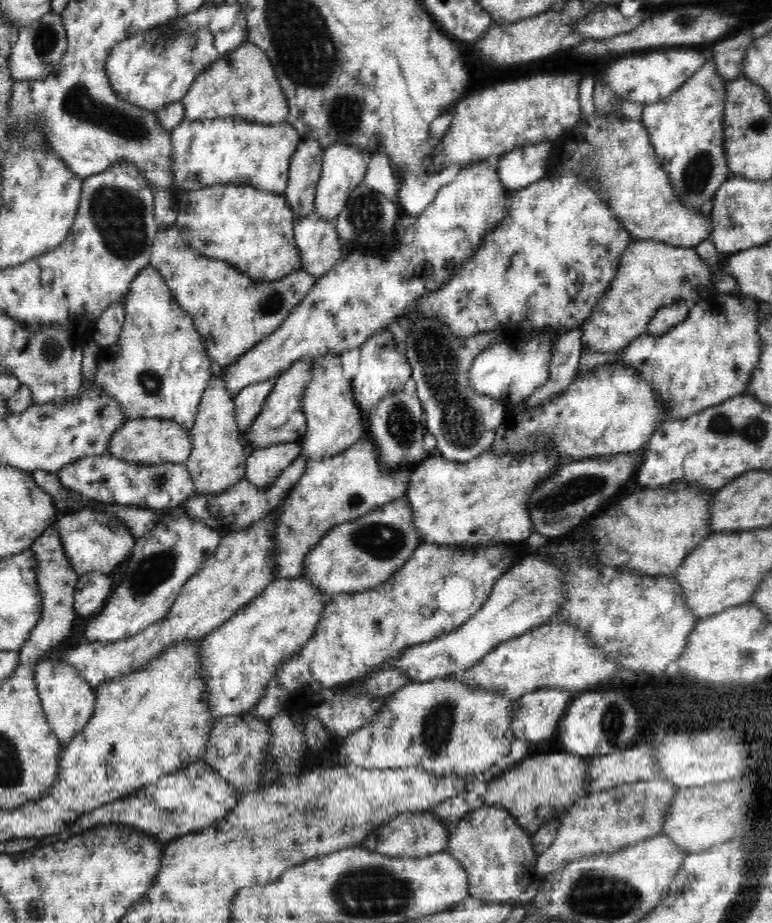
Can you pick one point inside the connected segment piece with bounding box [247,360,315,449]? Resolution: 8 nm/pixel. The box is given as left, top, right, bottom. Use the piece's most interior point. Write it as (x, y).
(282, 420)

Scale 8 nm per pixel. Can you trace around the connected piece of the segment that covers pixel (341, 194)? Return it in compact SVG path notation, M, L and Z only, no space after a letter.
M334 144L324 151L322 176L318 180L314 198L314 211L318 217L334 224L335 218L338 218L338 215L344 210L354 188L364 181L370 159L370 153L362 153L360 149L350 148L345 144Z

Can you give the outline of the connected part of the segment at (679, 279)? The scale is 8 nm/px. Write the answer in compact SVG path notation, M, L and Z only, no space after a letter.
M652 240L632 241L619 258L620 268L618 268L610 288L603 294L592 314L581 326L583 348L616 356L621 352L621 349L625 349L635 338L647 332L650 319L661 306L670 306L680 301L702 304L706 299L714 298L720 292L717 292L715 286L713 286L713 280L720 273L728 273L725 269L731 256L732 253L718 252L719 268L714 269L706 263L706 260L703 259L695 247L677 247Z

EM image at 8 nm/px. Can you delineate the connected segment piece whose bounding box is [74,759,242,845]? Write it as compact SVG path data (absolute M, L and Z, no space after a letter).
M202 759L198 762L184 765L172 774L159 778L152 784L142 786L142 788L132 792L132 794L102 805L94 809L92 814L83 814L74 822L74 826L76 826L78 832L84 832L94 826L108 824L108 822L126 824L127 826L133 826L133 828L139 828L146 834L155 836L160 842L164 842L167 845L178 837L204 830L215 822L222 820L238 804L240 798L242 798L242 795L234 786L218 776L205 759Z

